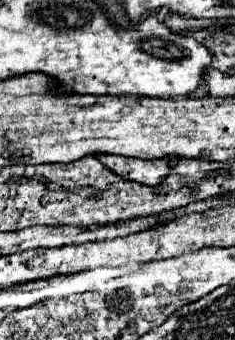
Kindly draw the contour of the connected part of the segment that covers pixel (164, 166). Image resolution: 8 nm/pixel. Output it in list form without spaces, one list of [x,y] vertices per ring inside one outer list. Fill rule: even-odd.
[[[97,154],[97,160],[107,166],[111,172],[123,176],[125,180],[139,182],[143,186],[159,186],[165,182],[171,170],[171,160],[139,160],[139,158],[123,158],[111,154]]]

